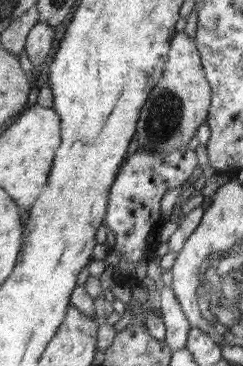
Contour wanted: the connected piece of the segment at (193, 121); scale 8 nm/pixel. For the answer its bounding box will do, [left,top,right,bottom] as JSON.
[137,32,211,156]

